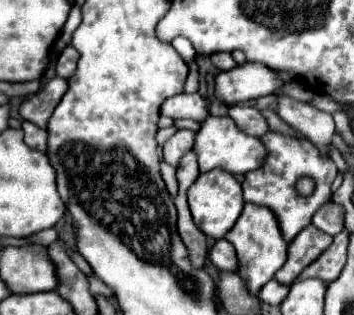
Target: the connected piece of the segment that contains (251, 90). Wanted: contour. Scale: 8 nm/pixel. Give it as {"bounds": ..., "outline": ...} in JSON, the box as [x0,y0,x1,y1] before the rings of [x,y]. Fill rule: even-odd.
{"bounds":[215,62,283,104],"outline":[[[247,62],[243,66],[237,66],[229,72],[221,72],[215,76],[215,100],[221,104],[237,104],[237,102],[247,102],[259,96],[273,94],[283,82],[279,76],[263,66],[263,64],[253,64]]]}

